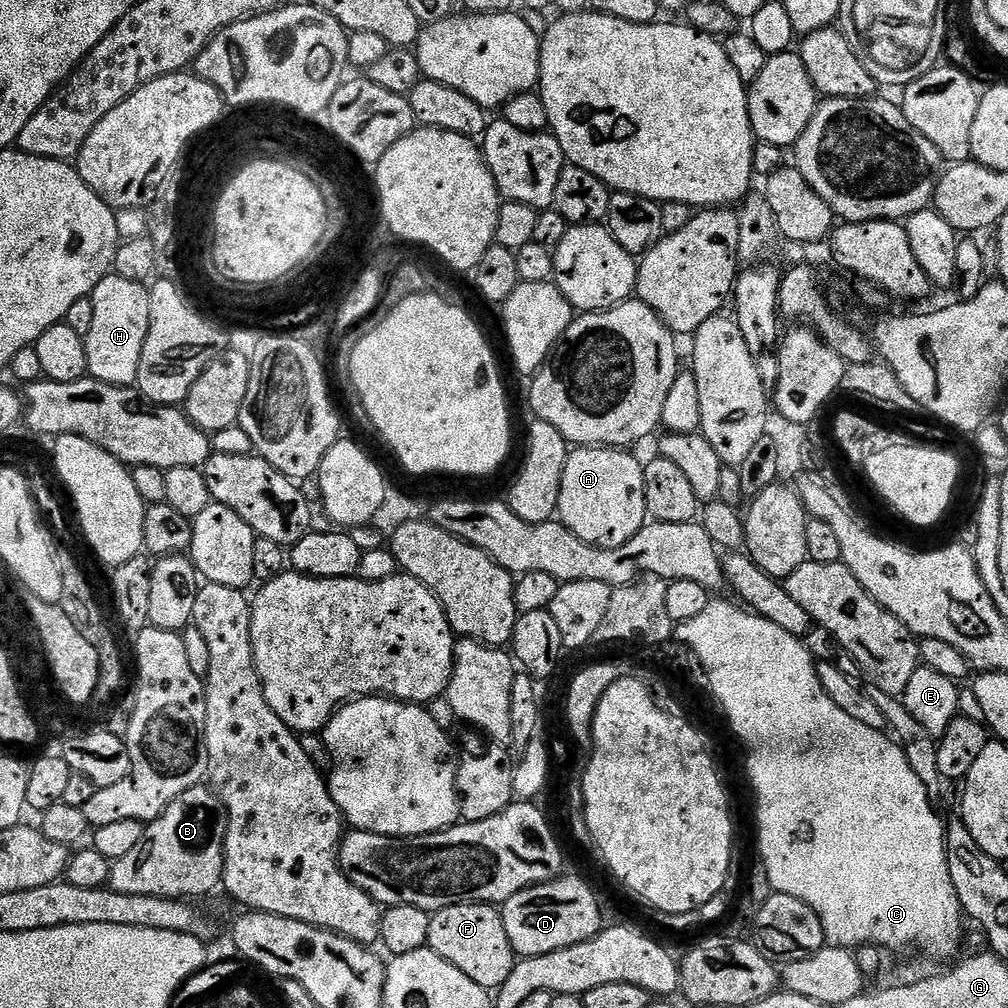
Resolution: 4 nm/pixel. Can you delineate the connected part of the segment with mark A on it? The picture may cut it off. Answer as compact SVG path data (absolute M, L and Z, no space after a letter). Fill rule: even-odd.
M580 446L568 453L562 474L558 520L582 538L582 542L595 548L617 548L630 542L649 519L644 464L630 453L603 446Z

